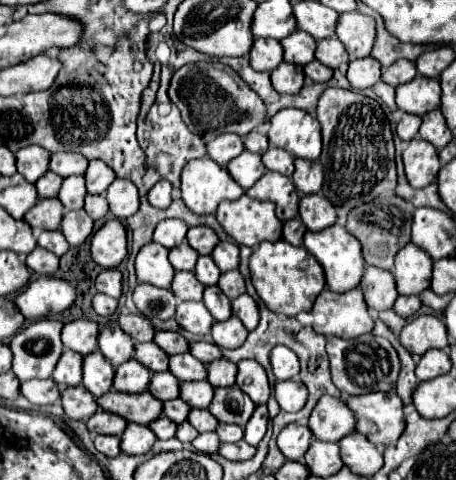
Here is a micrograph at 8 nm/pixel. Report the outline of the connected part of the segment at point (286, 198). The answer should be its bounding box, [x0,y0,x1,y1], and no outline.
[246,171,300,221]

